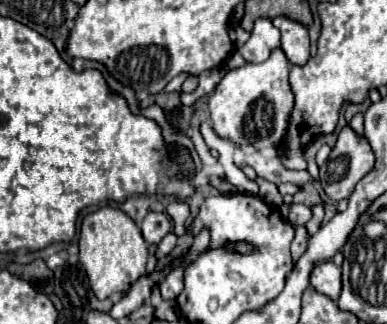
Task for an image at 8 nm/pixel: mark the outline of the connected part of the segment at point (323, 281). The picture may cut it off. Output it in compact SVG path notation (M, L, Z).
M332 261L318 263L310 275L310 285L318 291L324 293L326 297L332 297L332 301L338 301L340 289L342 289L342 273Z

